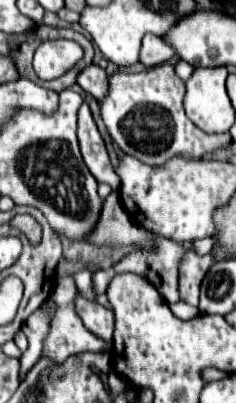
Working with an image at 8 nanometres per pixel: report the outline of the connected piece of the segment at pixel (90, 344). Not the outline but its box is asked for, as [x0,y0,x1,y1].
[42,279,113,363]

